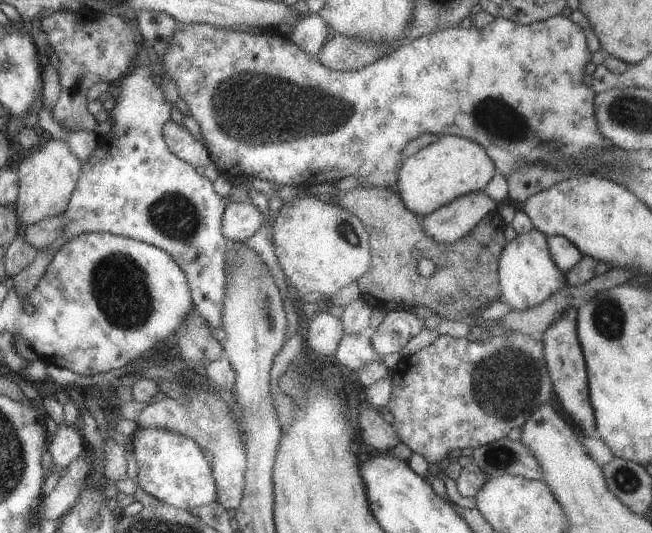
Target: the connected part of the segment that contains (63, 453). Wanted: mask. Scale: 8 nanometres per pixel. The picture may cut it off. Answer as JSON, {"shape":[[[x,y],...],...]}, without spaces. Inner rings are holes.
{"shape":[[[59,426],[51,442],[48,452],[52,458],[53,466],[41,484],[41,497],[47,497],[59,479],[59,473],[73,458],[86,447],[81,431],[74,426]]]}

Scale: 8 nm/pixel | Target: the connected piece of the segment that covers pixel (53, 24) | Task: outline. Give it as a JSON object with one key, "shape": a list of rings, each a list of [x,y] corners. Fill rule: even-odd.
{"shape":[[[59,9],[40,20],[40,30],[44,32],[50,50],[53,50],[53,54],[59,60],[58,83],[60,87],[58,99],[52,106],[53,120],[66,131],[95,132],[97,122],[94,116],[89,114],[85,108],[87,89],[96,82],[107,85],[111,81],[117,83],[119,78],[130,71],[132,62],[136,59],[134,54],[137,51],[136,46],[142,41],[141,35],[136,30],[136,21],[124,21],[119,15],[95,15],[86,11]]]}

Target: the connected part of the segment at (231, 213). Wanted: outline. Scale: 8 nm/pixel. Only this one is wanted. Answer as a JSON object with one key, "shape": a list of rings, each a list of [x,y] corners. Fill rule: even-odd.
{"shape":[[[227,202],[220,220],[220,231],[227,244],[244,241],[256,232],[262,220],[262,215],[254,205]]]}

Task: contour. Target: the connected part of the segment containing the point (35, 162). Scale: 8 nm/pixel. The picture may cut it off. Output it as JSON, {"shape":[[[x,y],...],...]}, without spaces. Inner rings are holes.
{"shape":[[[51,137],[45,144],[38,144],[27,158],[23,158],[17,166],[18,196],[14,203],[21,230],[44,218],[62,214],[75,186],[79,167],[80,161],[69,152],[65,142]]]}

